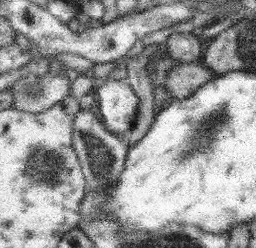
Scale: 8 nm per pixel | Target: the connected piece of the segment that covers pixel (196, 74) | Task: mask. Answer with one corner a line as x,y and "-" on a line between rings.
181,62
180,65
175,64
175,67
169,71
167,85
164,87
166,87
168,95
173,95
174,100
180,100
190,97
216,76
217,73
203,62

